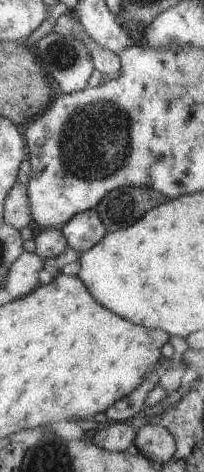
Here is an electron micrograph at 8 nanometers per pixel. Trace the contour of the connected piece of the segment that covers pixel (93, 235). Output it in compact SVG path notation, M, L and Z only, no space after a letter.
M95 209L78 212L61 230L69 247L81 254L92 249L108 232Z

